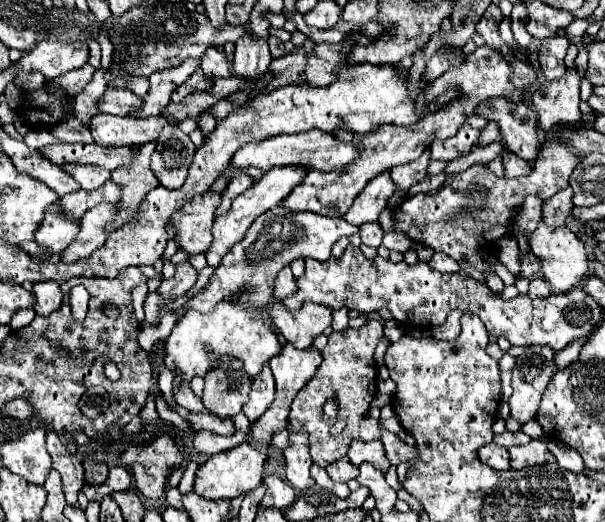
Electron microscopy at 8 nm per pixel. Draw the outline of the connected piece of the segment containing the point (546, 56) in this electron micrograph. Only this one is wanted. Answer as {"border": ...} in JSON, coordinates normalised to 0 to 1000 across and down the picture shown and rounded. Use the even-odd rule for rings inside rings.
{"border":[[[917,69],[894,77],[891,92],[891,126],[904,153],[927,149],[927,134],[934,134],[934,103],[940,96],[940,73],[937,69]]]}

